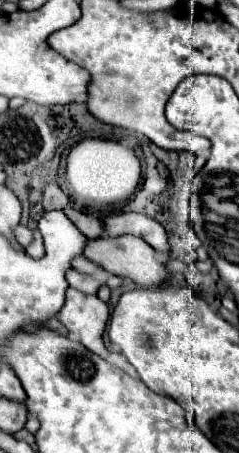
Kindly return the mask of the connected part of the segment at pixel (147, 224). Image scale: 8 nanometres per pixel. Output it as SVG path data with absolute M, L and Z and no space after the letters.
M121 212L121 214L111 214L105 220L105 234L107 236L125 236L125 234L133 234L143 238L149 246L153 246L159 252L169 252L169 240L167 240L167 232L165 228L145 216L145 214L137 214L137 212Z

